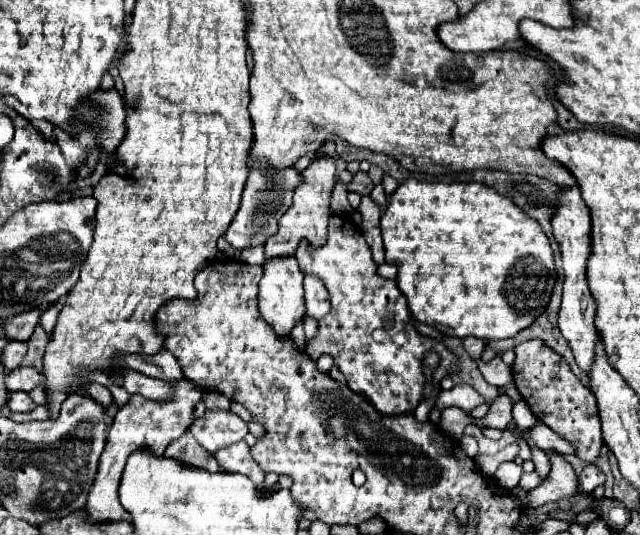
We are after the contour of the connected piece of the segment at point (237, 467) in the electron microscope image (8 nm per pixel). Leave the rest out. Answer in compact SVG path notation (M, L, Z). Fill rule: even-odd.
M240 441L238 445L230 445L226 449L220 449L214 457L224 473L242 473L250 477L256 487L264 485L264 471L256 465L256 461L250 455L250 447L244 441Z

